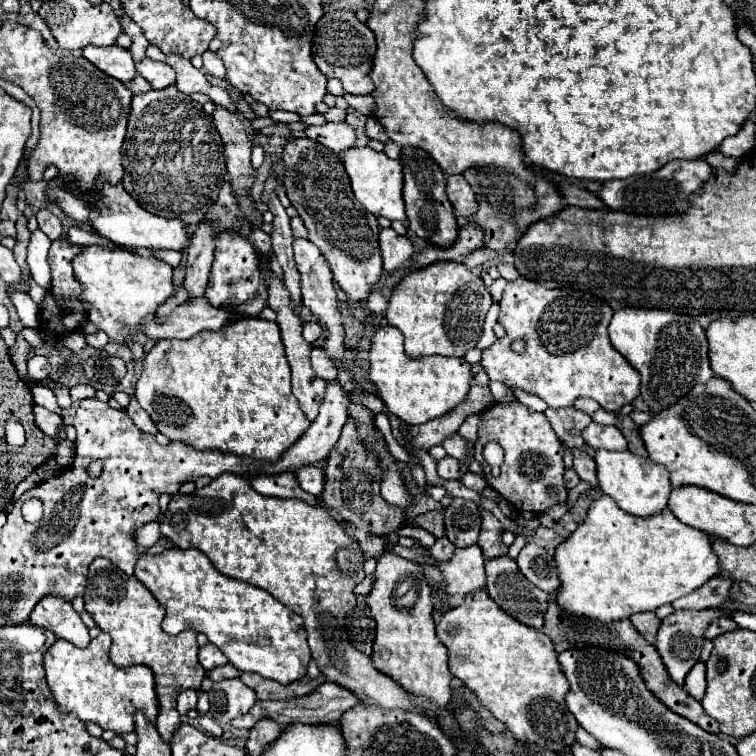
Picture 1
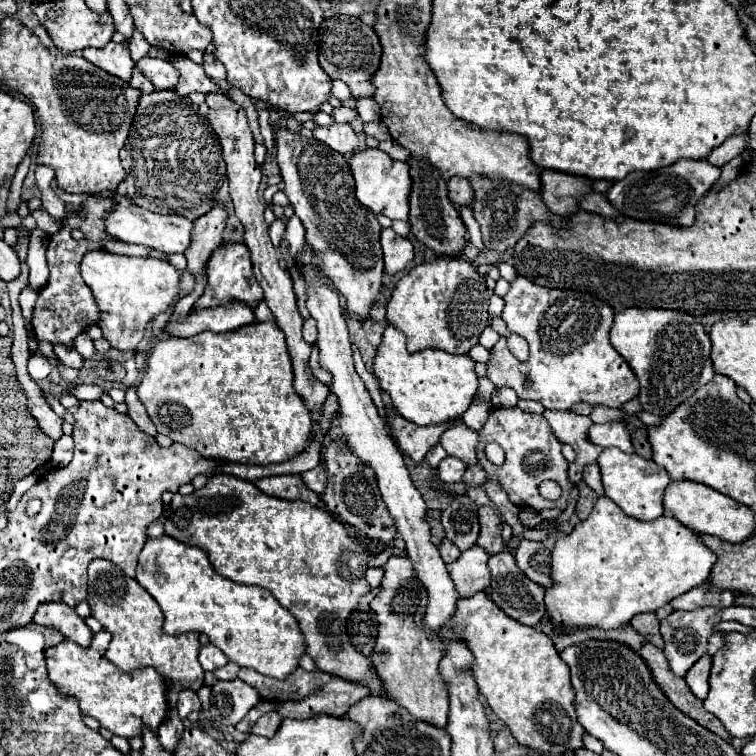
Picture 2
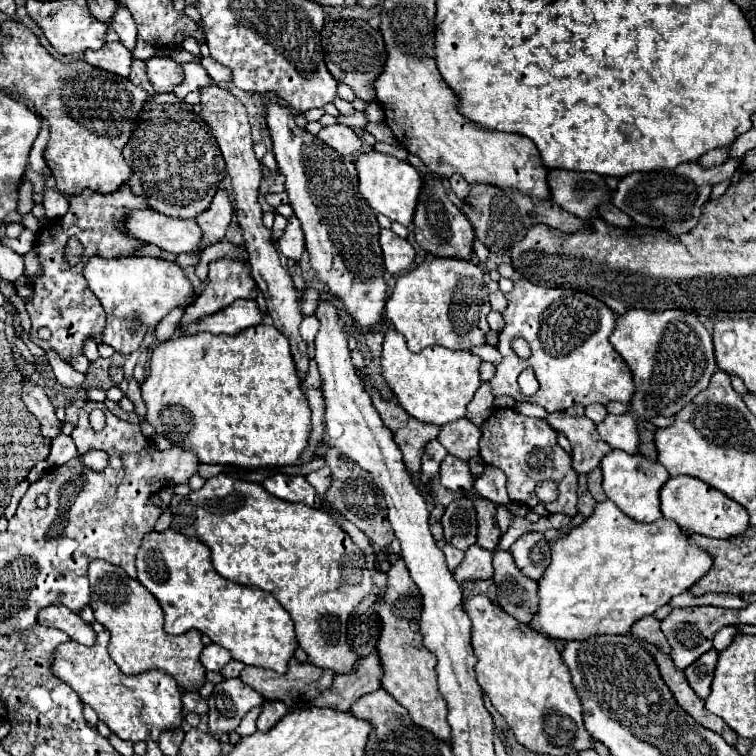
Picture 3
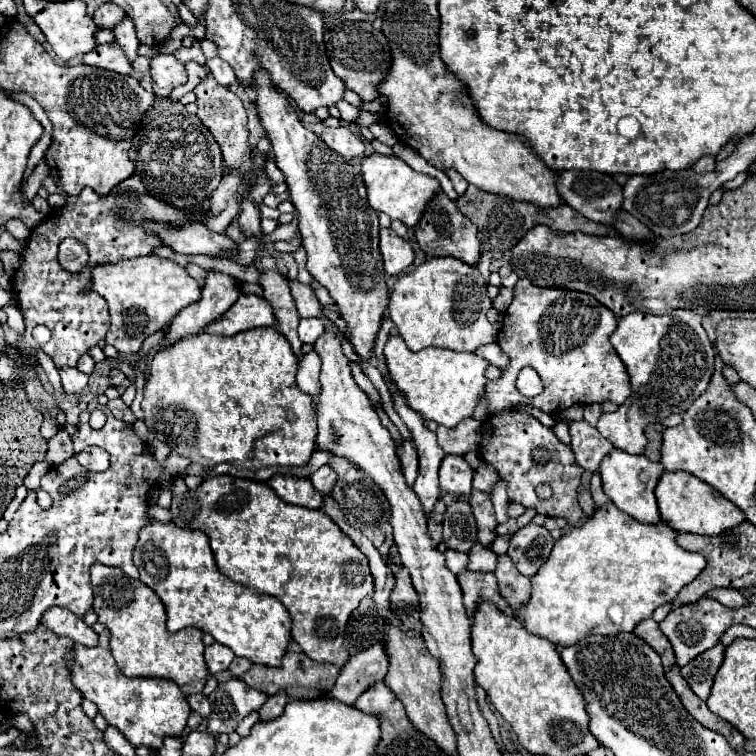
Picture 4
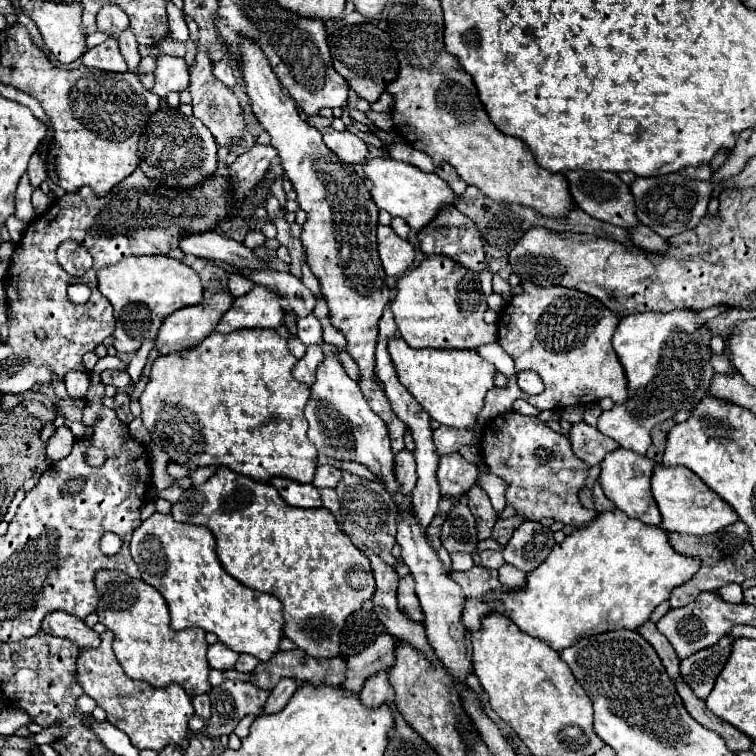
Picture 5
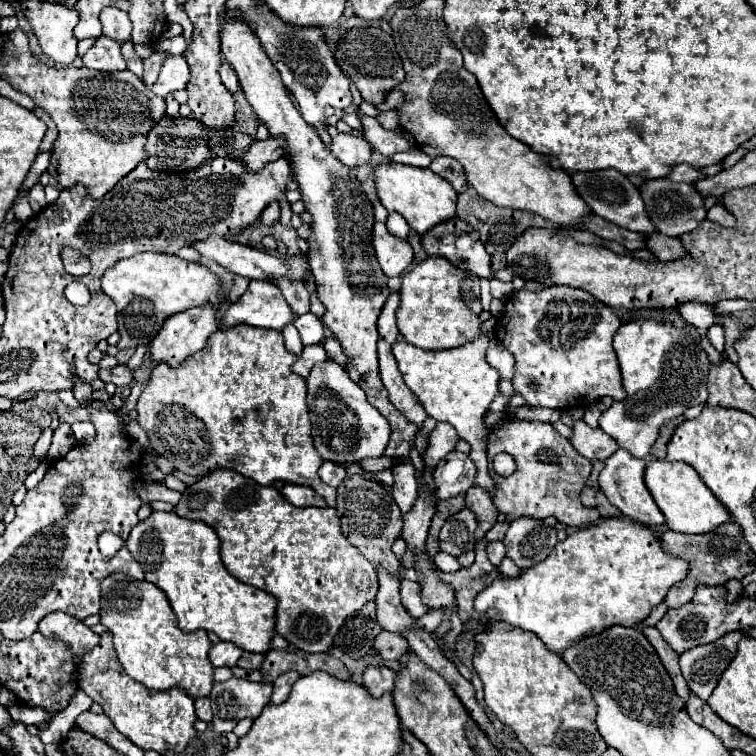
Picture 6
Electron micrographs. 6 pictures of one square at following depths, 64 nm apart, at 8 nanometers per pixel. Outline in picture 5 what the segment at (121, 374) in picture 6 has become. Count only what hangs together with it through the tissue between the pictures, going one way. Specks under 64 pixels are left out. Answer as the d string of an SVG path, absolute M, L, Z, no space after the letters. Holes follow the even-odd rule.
M104 370L102 382L112 384L116 388L126 388L130 384L130 376L128 376L128 372L120 372L120 370Z

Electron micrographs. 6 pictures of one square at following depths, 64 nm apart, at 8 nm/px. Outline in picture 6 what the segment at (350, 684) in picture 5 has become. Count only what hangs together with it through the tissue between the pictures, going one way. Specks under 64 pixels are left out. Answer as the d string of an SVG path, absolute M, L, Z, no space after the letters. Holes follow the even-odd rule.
M382 630L372 646L372 654L376 654L380 660L400 660L400 656L408 652L408 642L400 634L392 634Z

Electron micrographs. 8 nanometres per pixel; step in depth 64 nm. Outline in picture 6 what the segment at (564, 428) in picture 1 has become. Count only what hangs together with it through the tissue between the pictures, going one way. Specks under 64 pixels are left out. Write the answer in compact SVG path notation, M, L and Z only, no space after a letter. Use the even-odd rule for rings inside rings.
M584 420L574 422L570 442L576 448L576 452L588 458L590 462L606 460L608 456L612 456L618 450L618 444L614 438L610 438L600 428L590 428Z

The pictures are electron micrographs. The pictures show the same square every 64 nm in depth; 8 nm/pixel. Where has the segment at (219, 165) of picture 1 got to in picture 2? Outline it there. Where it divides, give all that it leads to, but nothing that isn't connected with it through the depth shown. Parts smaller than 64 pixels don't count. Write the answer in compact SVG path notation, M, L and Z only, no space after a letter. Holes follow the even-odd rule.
M158 90L140 96L128 140L120 150L120 160L128 172L124 178L124 190L140 208L152 208L152 212L158 214L180 214L188 220L204 216L214 206L218 188L226 178L226 162L222 158L214 128L204 116L200 116L198 104L194 104L190 98L178 96L176 90Z

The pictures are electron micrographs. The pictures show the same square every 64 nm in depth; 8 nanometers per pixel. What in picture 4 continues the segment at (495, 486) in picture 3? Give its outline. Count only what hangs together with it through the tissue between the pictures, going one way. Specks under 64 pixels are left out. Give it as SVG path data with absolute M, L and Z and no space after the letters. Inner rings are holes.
M482 462L480 468L476 470L476 476L474 476L474 490L492 494L492 488L494 488L500 480L502 480L502 478L500 478L500 474L496 472L496 468L492 468L490 464Z

